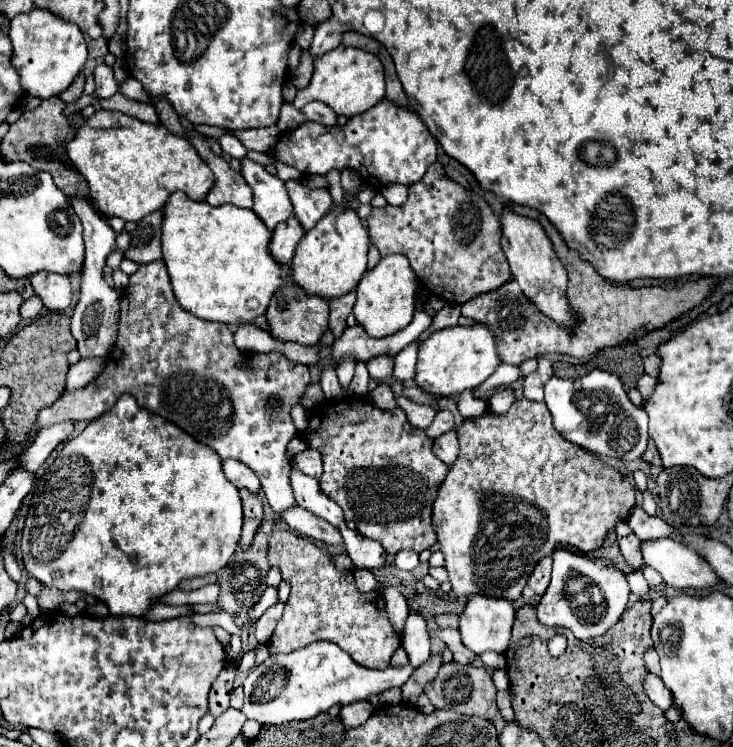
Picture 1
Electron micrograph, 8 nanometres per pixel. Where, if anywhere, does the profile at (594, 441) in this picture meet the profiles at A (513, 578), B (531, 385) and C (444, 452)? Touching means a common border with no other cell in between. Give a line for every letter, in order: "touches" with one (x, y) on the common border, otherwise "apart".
A: touches (561, 433)
B: touches (544, 392)
C: apart

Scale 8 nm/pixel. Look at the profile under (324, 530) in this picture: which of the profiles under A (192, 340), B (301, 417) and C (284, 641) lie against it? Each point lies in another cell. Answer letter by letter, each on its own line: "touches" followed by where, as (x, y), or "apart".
A: touches (288, 509)
B: apart
C: touches (300, 533)

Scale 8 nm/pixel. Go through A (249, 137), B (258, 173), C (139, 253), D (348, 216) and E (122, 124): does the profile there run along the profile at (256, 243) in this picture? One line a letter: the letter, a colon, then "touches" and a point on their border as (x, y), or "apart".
A: apart
B: touches (261, 220)
C: touches (161, 235)
D: touches (292, 273)
E: touches (183, 193)

